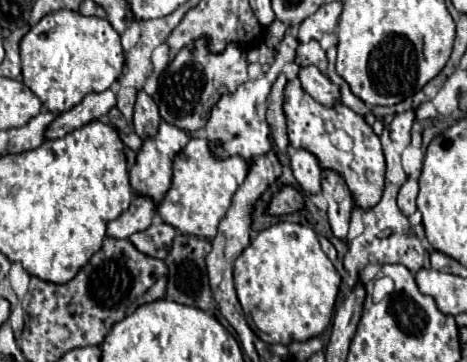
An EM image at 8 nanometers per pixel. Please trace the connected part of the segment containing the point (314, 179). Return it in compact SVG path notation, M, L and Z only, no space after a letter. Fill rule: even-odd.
M293 150L291 152L291 170L293 170L295 180L307 194L313 196L313 194L321 192L321 168L319 168L319 160L315 160L315 156L311 152Z

